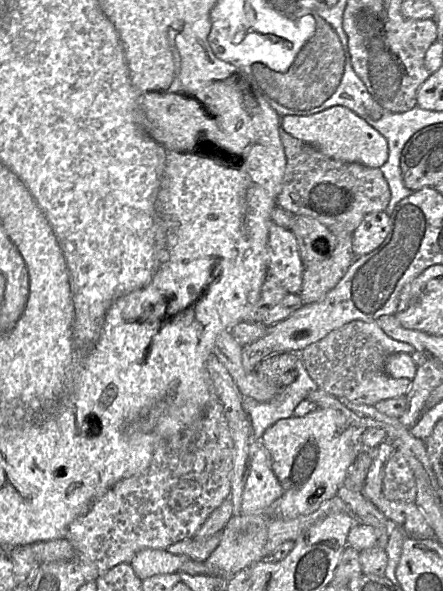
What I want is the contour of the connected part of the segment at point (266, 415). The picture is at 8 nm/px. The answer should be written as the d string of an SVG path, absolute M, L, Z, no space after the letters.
M301 358L296 366L298 374L295 381L283 388L272 400L258 402L244 397L255 439L261 439L265 431L277 421L290 418L298 404L307 399L309 393L319 389Z

